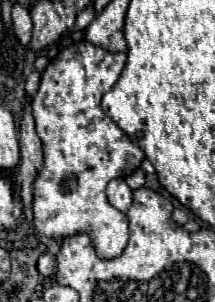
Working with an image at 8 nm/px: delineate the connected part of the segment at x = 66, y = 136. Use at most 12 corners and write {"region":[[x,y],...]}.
{"region":[[63,49],[31,101],[35,229],[129,241],[105,187],[145,153],[101,109],[125,53]]}

